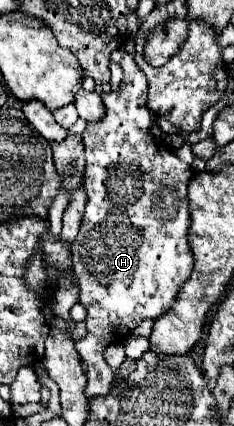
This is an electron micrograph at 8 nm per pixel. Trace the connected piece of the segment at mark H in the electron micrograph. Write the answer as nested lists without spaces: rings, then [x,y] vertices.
[[[124,49],[120,67],[124,71],[124,87],[112,89],[110,93],[102,93],[106,117],[102,121],[88,123],[82,135],[86,147],[84,189],[88,193],[88,203],[80,231],[72,241],[72,263],[80,283],[78,301],[86,307],[86,335],[76,341],[76,351],[80,351],[80,357],[86,363],[88,397],[106,395],[114,383],[116,373],[104,361],[106,345],[130,335],[132,329],[136,329],[144,319],[156,319],[164,311],[168,311],[178,295],[178,289],[190,277],[194,267],[192,249],[188,245],[190,213],[186,201],[188,181],[194,171],[190,165],[178,159],[164,143],[158,143],[154,137],[150,137],[148,129],[154,125],[154,115],[146,107],[148,79]]]

